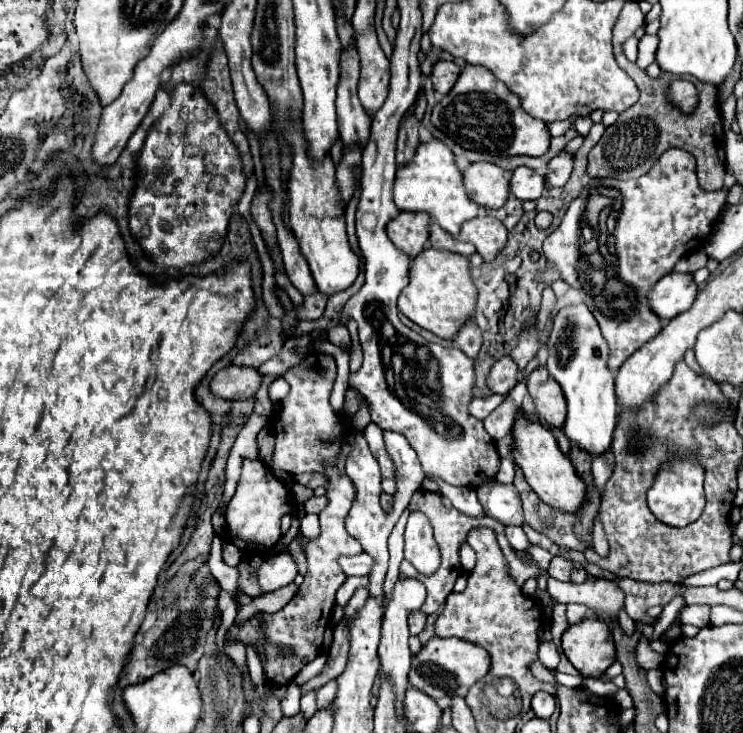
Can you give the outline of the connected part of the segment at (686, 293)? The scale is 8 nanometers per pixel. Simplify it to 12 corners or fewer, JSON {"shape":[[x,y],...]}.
{"shape":[[668,273],[648,289],[648,307],[660,319],[690,309],[692,275]]}

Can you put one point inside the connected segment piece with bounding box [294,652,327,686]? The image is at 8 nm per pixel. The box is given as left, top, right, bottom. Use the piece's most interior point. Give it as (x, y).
(312, 669)

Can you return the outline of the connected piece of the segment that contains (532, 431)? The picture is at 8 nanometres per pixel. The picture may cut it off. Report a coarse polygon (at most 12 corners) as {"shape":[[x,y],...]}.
{"shape":[[518,409],[512,457],[550,507],[578,513],[586,485],[548,425]]}

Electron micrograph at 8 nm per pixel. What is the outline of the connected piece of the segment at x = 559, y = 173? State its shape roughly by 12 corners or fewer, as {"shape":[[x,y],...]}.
{"shape":[[562,151],[548,163],[546,187],[564,187],[572,155]]}

